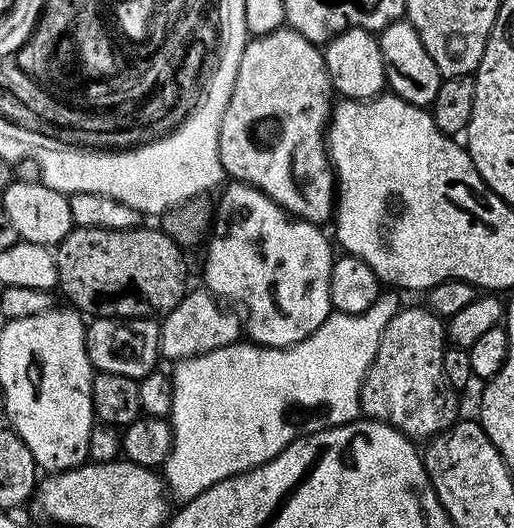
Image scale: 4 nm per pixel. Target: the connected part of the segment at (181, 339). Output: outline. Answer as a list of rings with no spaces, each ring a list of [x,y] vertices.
[[[190,289],[183,296],[183,300],[179,300],[179,304],[175,304],[175,308],[171,308],[171,312],[167,312],[160,319],[161,358],[165,360],[170,358],[170,363],[176,364],[185,358],[203,356],[207,352],[224,346],[238,345],[243,338],[243,318],[236,312],[238,313],[236,309],[230,308],[222,299],[209,293],[208,290]]]

